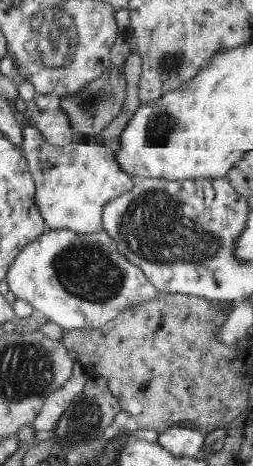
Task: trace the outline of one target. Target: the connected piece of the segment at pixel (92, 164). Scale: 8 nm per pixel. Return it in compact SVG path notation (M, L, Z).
M33 121L26 123L26 125L27 127L24 128L24 144L21 145L21 150L27 161L30 175L35 180L37 206L41 208L41 214L43 214L49 230L71 229L76 233L95 233L99 229L99 225L102 225L103 207L106 203L122 193L131 191L135 185L135 180L133 180L135 178L124 171L122 163L118 161L117 149L98 145L100 135L95 134L92 138L85 139L84 144L73 143L73 138L71 138L71 144L55 151L51 145L43 140Z

